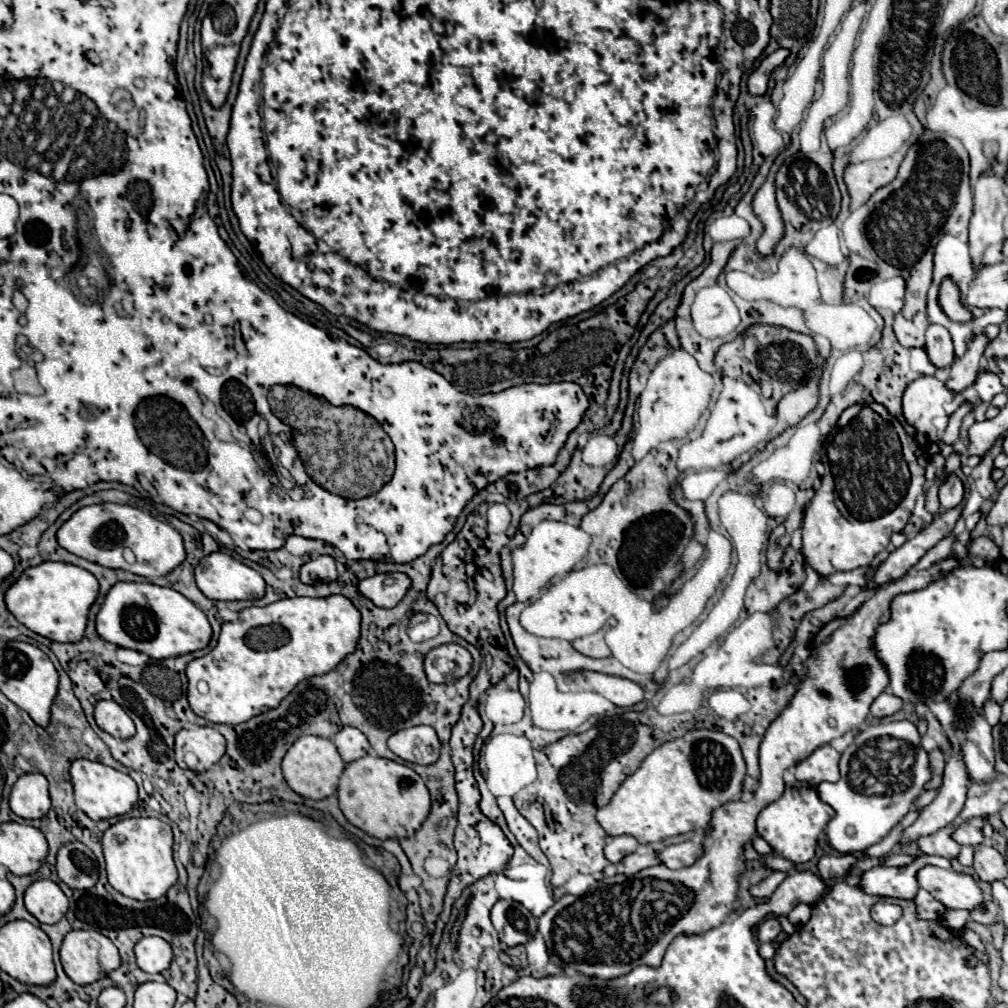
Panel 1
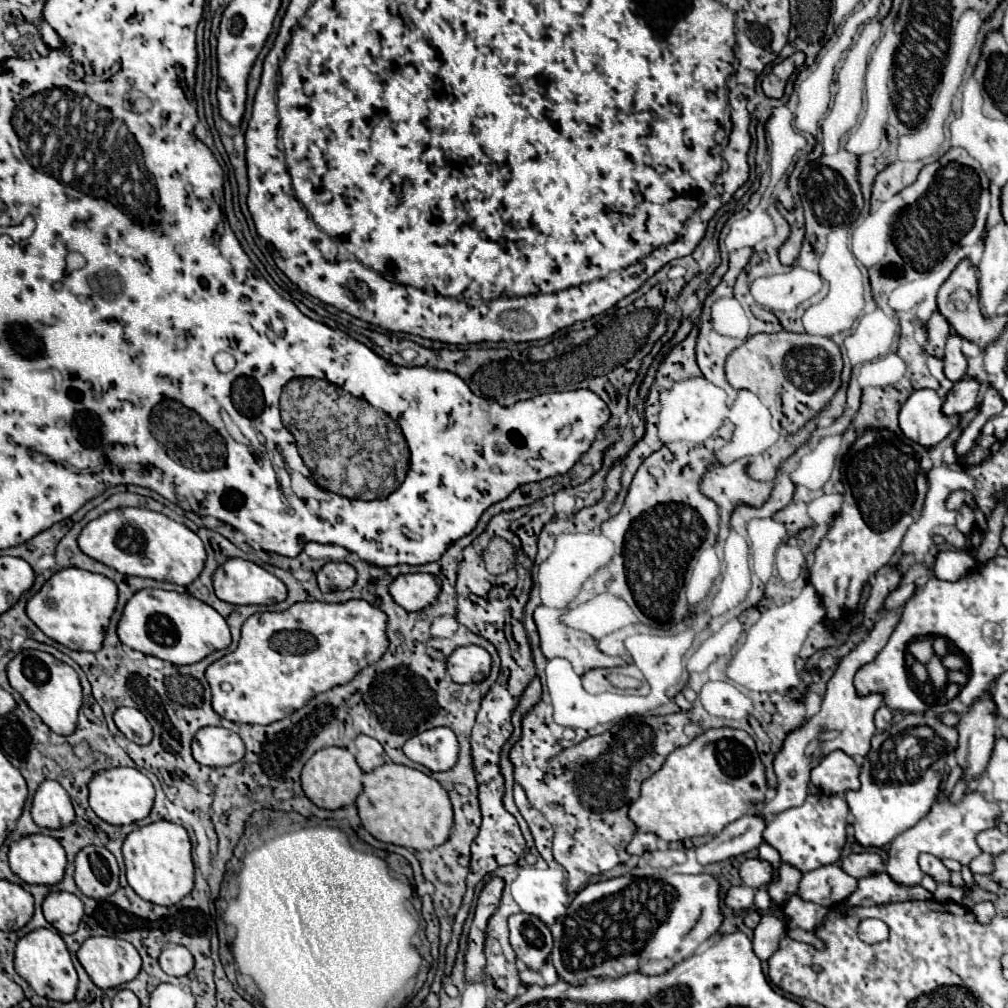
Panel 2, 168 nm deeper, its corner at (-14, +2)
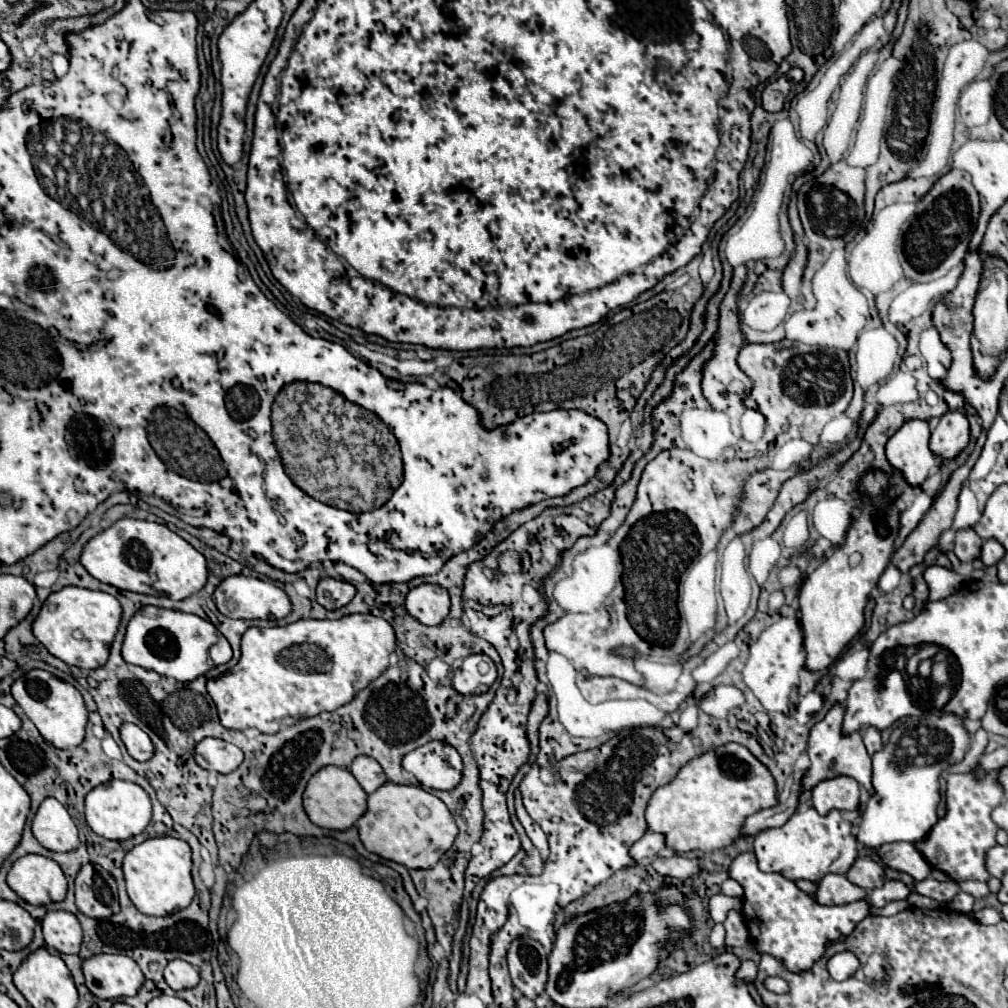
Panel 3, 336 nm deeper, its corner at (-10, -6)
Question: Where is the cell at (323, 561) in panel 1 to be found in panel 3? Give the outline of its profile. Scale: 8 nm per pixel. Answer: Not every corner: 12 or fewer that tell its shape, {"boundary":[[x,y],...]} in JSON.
{"boundary":[[322,579],[318,603],[330,611],[344,607],[356,595],[342,579]]}

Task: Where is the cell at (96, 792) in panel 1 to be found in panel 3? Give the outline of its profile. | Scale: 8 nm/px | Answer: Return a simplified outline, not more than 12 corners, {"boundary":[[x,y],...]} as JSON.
{"boundary":[[114,779],[86,795],[86,823],[126,841],[152,819],[150,797]]}

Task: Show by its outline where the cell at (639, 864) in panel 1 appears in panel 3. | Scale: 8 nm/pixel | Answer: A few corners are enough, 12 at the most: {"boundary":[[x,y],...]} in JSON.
{"boundary":[[682,855],[656,857],[660,875],[688,879],[700,867]]}

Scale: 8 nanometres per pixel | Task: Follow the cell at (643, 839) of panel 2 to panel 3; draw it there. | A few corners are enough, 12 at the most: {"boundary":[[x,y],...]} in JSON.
{"boundary":[[648,831],[630,847],[636,861],[656,857],[664,835]]}

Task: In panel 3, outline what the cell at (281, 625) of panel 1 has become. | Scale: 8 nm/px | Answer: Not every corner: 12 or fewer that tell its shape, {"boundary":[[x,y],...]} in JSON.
{"boundary":[[374,615],[250,627],[208,681],[226,729],[278,733],[388,669]]}

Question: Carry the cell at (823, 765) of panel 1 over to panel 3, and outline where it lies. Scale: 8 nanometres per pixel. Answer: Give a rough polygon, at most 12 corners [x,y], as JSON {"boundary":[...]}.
{"boundary":[[834,777],[812,789],[814,809],[856,811],[860,785]]}

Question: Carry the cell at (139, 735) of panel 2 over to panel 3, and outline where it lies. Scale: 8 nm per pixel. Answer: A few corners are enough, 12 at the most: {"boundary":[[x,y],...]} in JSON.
{"boundary":[[134,723],[120,727],[130,757],[148,761],[154,755],[150,737]]}

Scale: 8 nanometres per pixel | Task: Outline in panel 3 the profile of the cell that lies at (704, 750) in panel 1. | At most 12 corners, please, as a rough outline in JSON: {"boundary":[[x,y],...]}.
{"boundary":[[726,743],[656,789],[650,831],[676,853],[712,853],[748,815],[776,781]]}

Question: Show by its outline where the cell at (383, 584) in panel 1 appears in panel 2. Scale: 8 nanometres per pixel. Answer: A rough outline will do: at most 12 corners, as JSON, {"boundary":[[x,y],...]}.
{"boundary":[[428,573],[398,575],[392,599],[406,611],[420,611],[440,593]]}

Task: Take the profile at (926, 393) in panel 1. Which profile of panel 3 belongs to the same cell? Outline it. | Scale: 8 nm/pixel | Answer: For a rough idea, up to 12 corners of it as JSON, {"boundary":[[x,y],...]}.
{"boundary":[[906,421],[886,445],[910,487],[936,467],[928,421]]}

